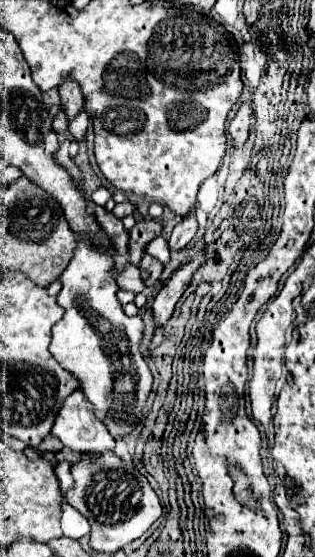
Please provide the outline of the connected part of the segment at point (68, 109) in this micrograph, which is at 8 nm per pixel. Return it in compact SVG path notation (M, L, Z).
M66 80L62 86L60 86L60 96L62 96L62 110L70 120L74 120L80 110L84 108L84 98L82 98L82 92L80 92L80 86L74 82L74 80Z

